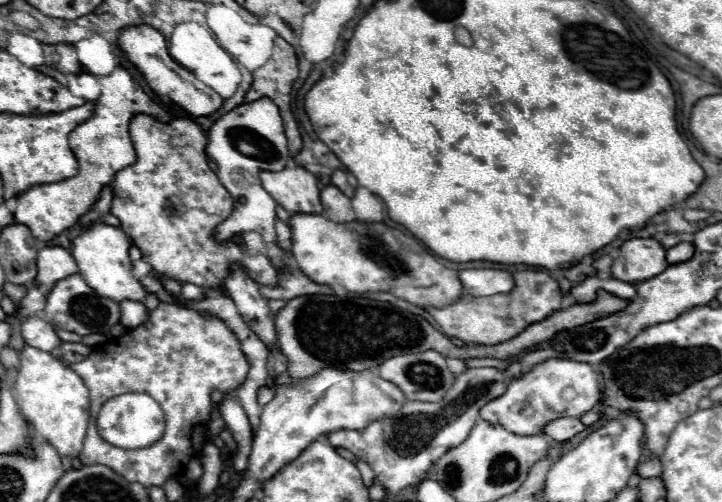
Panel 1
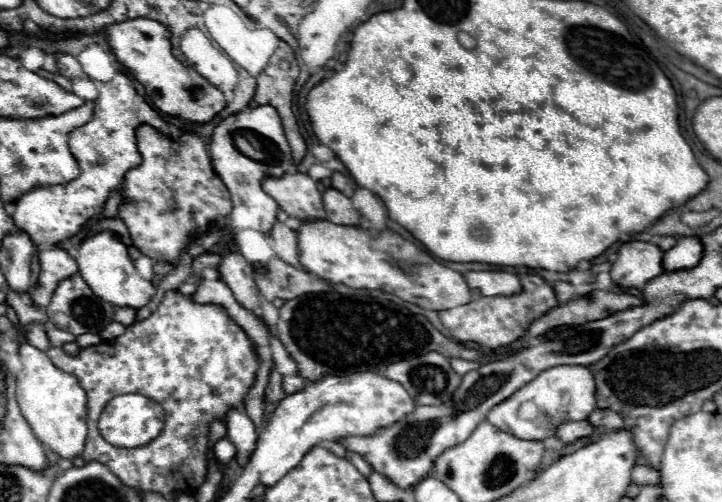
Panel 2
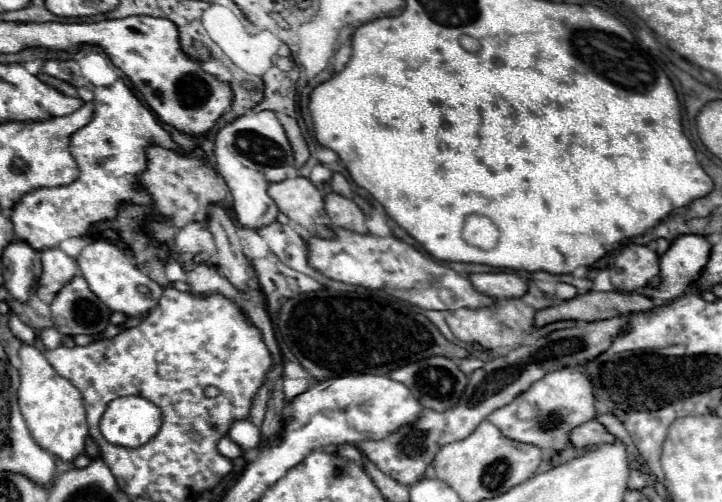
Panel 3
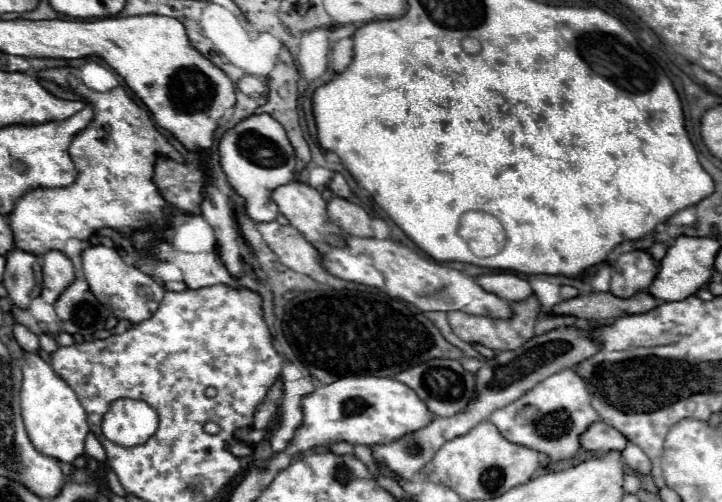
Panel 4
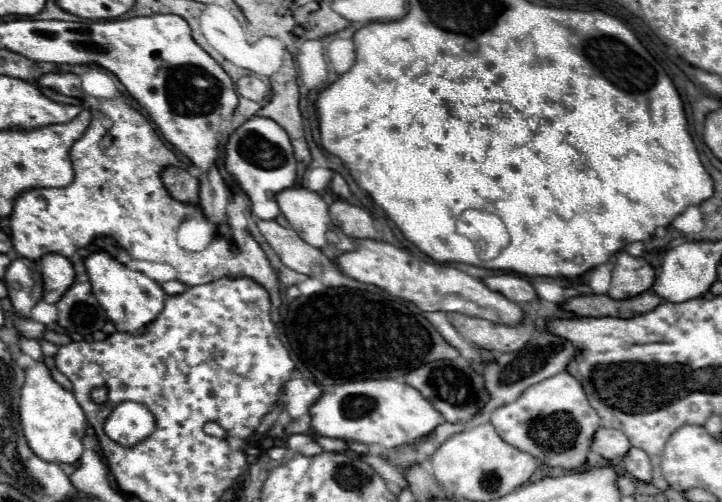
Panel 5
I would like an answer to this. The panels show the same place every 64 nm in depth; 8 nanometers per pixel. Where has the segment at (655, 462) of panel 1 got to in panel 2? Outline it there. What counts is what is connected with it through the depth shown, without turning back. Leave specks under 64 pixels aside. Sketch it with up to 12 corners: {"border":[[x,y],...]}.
{"border":[[634,466],[632,482],[656,486],[660,474],[650,466]]}

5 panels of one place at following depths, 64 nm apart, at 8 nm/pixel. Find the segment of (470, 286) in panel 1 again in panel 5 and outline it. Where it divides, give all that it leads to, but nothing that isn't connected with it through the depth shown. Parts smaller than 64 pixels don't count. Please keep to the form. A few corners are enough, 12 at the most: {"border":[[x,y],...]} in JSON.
{"border":[[516,274],[484,278],[484,284],[516,304],[538,302],[532,284]]}

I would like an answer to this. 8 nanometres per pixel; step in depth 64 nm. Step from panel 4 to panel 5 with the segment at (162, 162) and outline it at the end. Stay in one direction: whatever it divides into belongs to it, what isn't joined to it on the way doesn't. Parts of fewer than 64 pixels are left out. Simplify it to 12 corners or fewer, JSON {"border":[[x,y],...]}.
{"border":[[168,168],[162,180],[176,200],[198,202],[198,178]]}

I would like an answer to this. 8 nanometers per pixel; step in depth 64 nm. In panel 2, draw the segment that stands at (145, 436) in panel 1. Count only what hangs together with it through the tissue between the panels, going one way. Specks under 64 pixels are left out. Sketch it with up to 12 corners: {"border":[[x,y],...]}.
{"border":[[142,394],[112,398],[98,430],[138,448],[164,428],[164,410]]}

